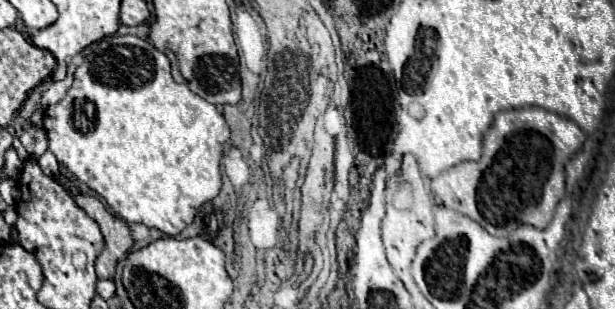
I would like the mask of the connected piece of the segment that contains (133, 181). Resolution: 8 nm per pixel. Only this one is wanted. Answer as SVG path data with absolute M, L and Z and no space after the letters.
M112 34L112 36L106 36L98 42L94 42L86 50L84 62L76 68L76 78L74 78L74 84L70 86L68 94L58 104L50 106L44 112L44 130L48 134L50 150L56 154L58 162L62 162L80 182L84 182L92 190L96 190L118 216L122 216L126 222L140 222L148 228L158 228L168 236L178 236L188 224L192 224L192 220L196 218L202 204L216 198L220 188L222 188L220 160L222 160L224 144L230 138L230 128L228 128L224 116L218 112L218 108L214 104L210 104L204 98L200 98L198 94L194 94L188 88L186 82L182 82L182 84L174 82L174 78L170 74L170 62L168 62L166 54L156 50L150 40L144 40L144 38L138 38L138 36L116 36L116 34Z

